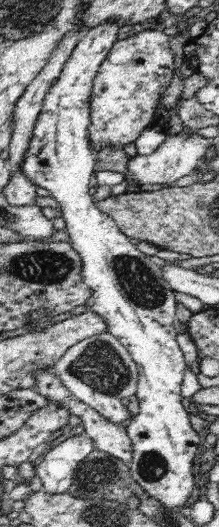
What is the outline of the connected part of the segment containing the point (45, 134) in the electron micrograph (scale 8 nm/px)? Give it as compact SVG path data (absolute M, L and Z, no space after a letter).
M112 18L83 33L82 40L79 40L72 50L56 84L50 86L50 90L44 97L42 110L35 120L30 144L22 162L22 173L36 187L50 191L51 198L59 203L64 221L66 221L65 231L69 234L68 241L78 252L82 261L80 274L83 282L93 292L84 305L88 311L102 316L108 325L107 332L115 336L122 346L129 350L131 357L138 365L139 413L132 416L127 427L128 436L133 444L133 457L128 464L130 474L147 492L147 496L154 497L154 500L161 502L165 508L180 508L186 511L191 503L190 493L194 488L194 474L192 473L194 462L192 460L196 458L201 434L196 433L192 428L190 414L184 407L181 395L186 360L178 347L176 341L178 333L174 330L177 306L174 291L163 277L162 263L141 253L136 248L136 241L122 233L116 222L96 207L96 203L92 201L92 196L89 194L96 163L96 153L88 138L90 94L92 94L92 84L98 74L98 68L106 60L110 48L117 41L116 35L120 27L122 27L121 23Z

